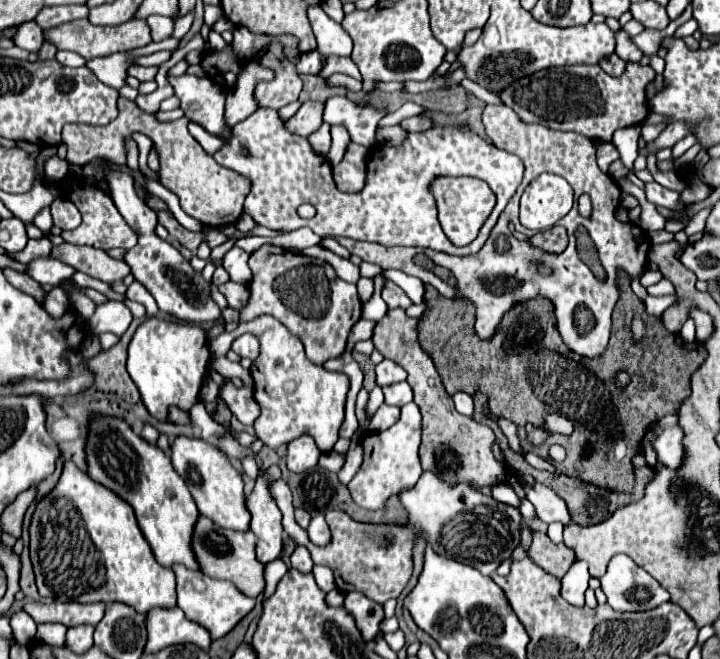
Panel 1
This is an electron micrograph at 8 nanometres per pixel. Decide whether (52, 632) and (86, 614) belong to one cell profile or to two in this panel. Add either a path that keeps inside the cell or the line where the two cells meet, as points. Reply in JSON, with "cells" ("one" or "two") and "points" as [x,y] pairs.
{"cells":"two","points":[[36,624],[42,625],[47,623],[62,623],[63,625],[65,625],[65,627],[68,628]]}

